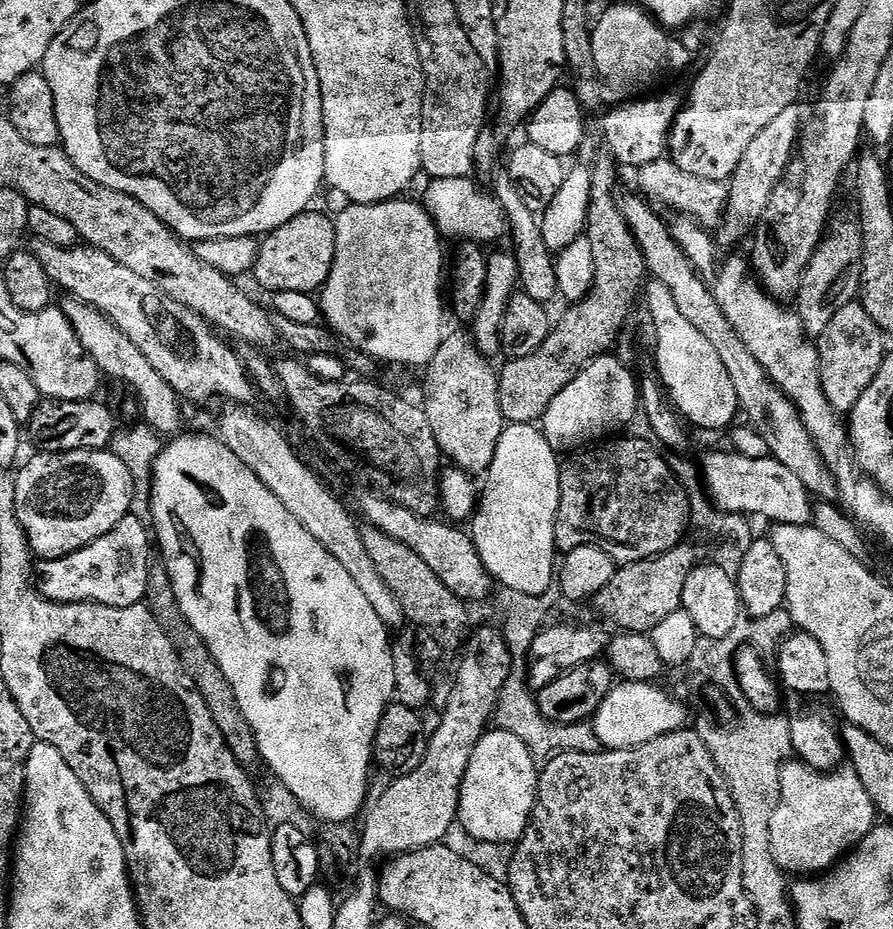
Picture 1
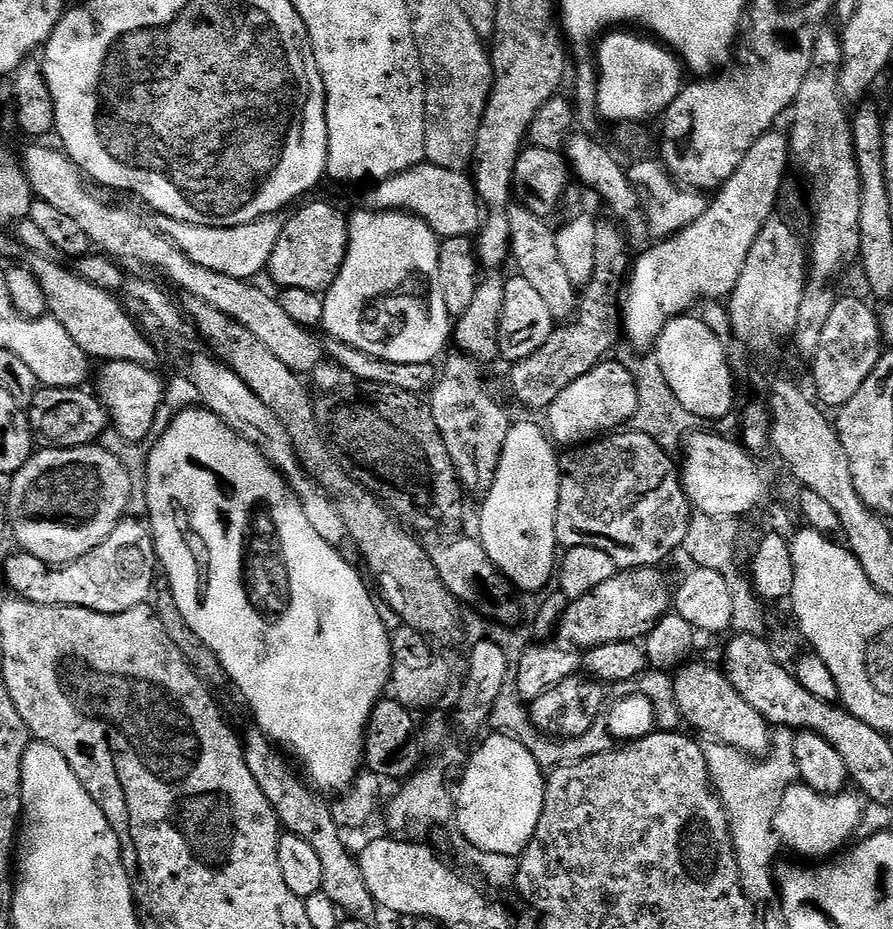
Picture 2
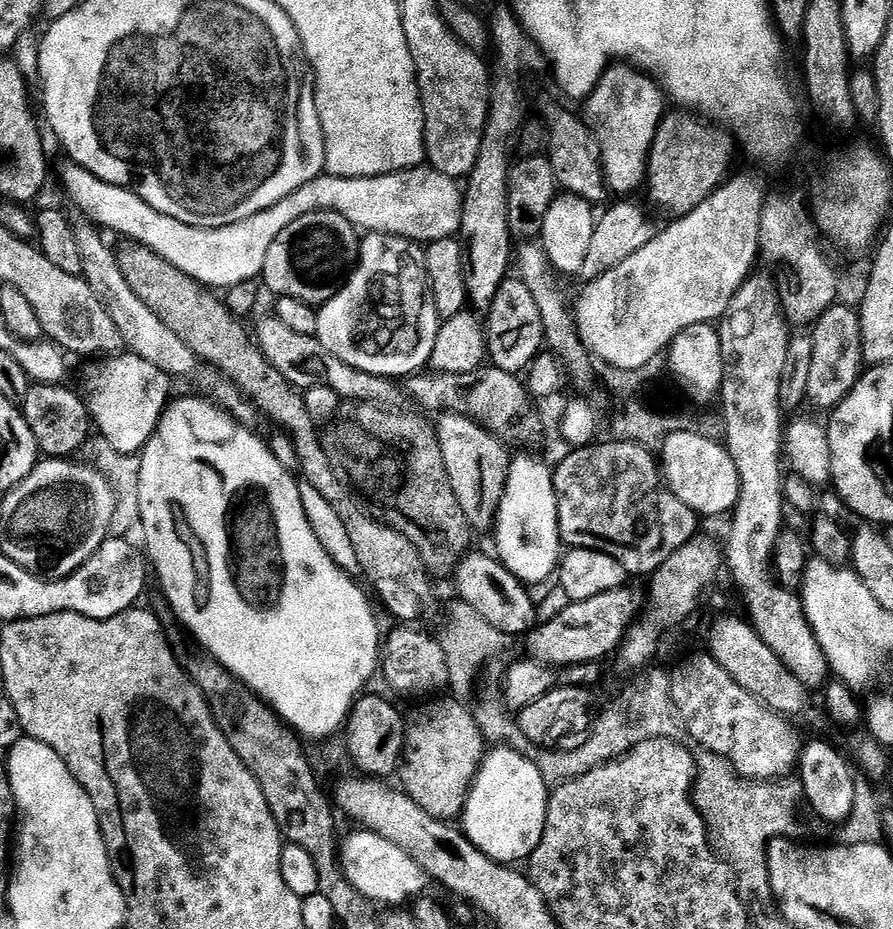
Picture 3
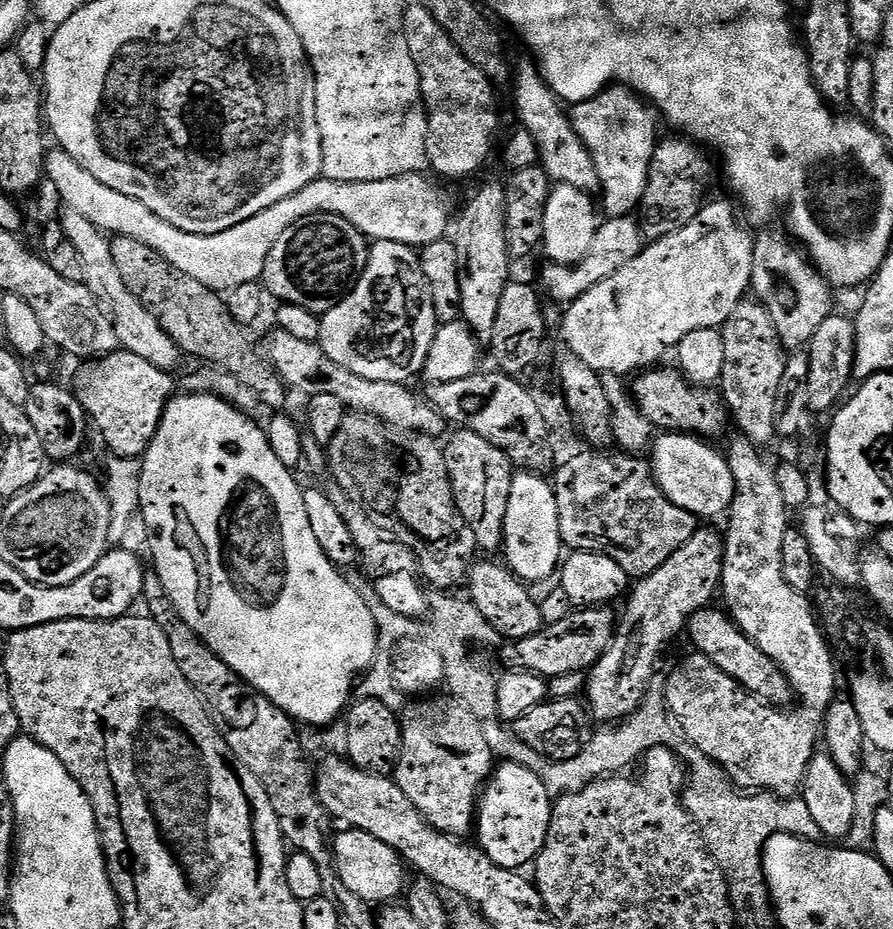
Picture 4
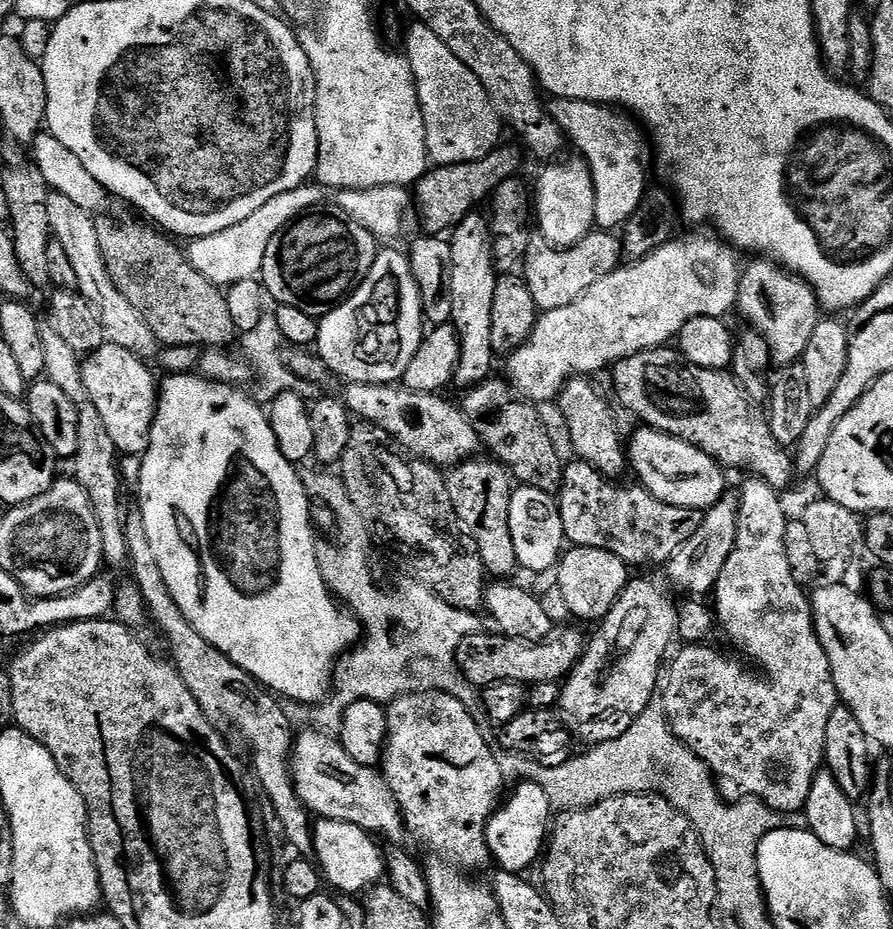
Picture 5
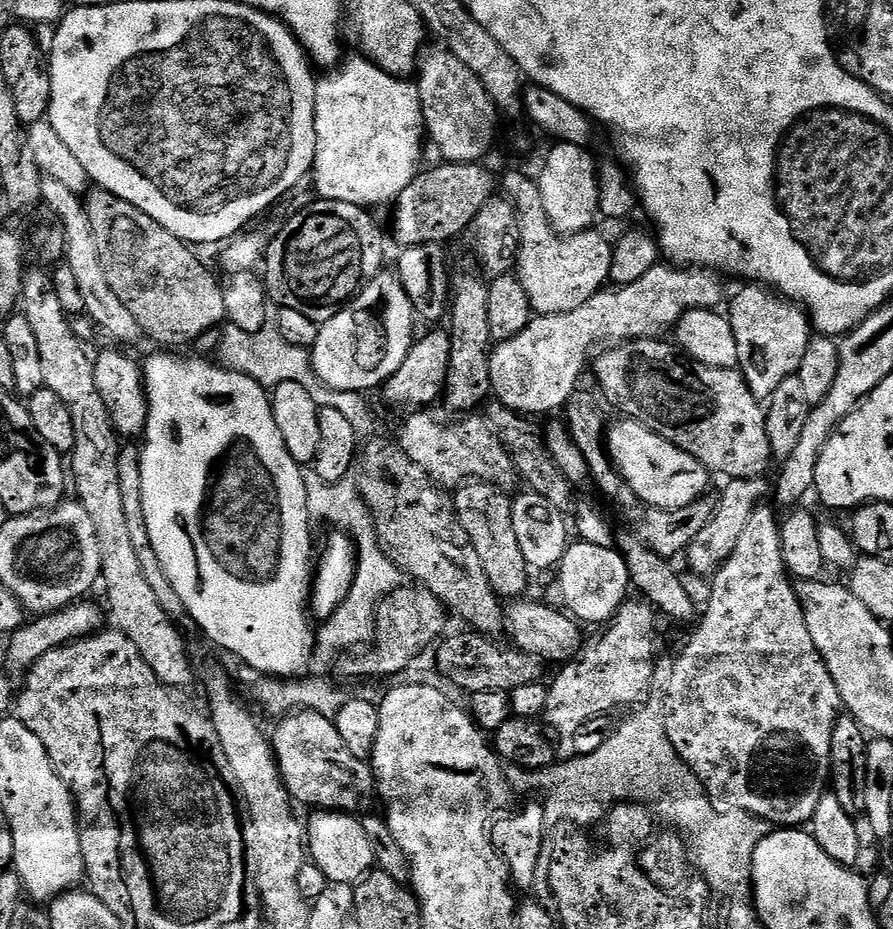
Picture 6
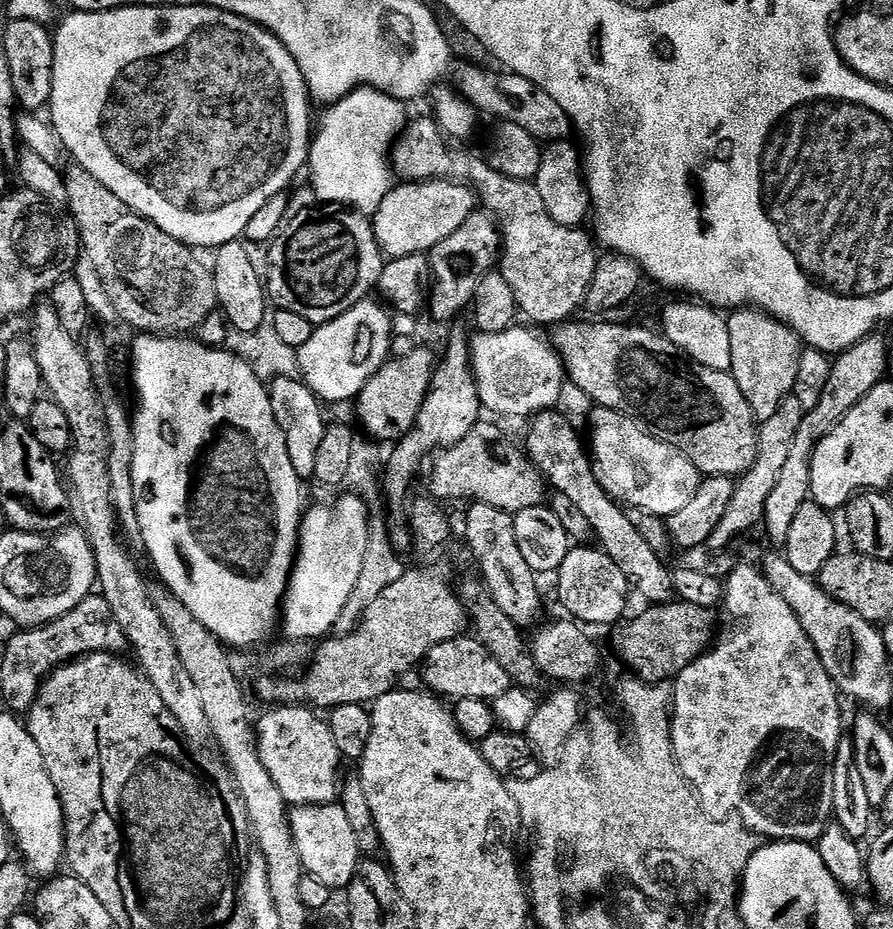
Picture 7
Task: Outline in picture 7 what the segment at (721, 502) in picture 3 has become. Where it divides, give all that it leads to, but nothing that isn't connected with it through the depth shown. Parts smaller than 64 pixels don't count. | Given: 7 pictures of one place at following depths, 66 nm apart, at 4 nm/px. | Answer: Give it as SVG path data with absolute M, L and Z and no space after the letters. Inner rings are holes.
M596 406L591 410L590 455L598 482L602 482L606 491L621 505L641 508L663 518L678 514L678 510L682 510L682 506L686 506L686 502L690 502L690 498L694 498L700 489L702 474L694 462L690 462L684 452L667 440L657 438L633 417L613 408Z

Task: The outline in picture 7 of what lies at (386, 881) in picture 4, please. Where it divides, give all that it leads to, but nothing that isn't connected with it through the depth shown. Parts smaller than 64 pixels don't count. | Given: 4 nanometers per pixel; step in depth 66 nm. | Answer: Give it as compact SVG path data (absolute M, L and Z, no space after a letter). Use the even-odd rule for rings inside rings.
M339 803L301 804L291 809L290 819L305 873L318 878L318 882L326 882L330 889L347 889L358 870L362 853L358 838L354 836L354 829L346 818L346 810L341 808Z

